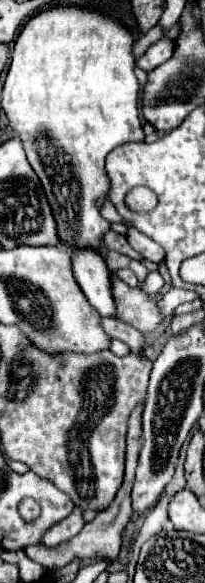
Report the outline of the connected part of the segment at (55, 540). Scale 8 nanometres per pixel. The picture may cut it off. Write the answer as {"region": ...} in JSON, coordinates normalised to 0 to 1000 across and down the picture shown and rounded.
{"region":[[[361,871],[361,878],[312,889],[302,895],[263,899],[254,906],[234,906],[234,913],[215,913],[205,919],[205,937],[224,940],[254,940],[254,937],[283,937],[341,923],[361,923],[410,902],[410,892],[400,892],[400,871]]]}

